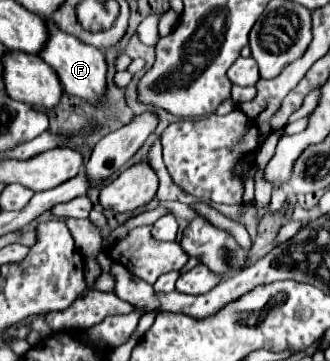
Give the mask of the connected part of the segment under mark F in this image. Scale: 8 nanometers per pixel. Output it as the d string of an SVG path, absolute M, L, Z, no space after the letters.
M50 17L46 21L48 21L48 33L50 35L48 35L48 43L44 45L44 51L38 57L44 59L56 71L56 75L58 75L66 93L82 97L90 103L96 103L96 99L106 89L106 61L104 61L102 51L92 47L92 45L82 43L74 35L68 35L64 31L60 31L56 27L56 23L50 21Z

